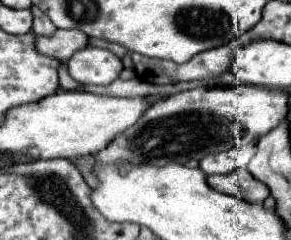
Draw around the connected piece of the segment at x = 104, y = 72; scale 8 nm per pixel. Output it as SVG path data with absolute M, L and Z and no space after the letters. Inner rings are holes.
M85 47L77 51L69 61L69 75L83 85L109 85L123 71L123 63L117 55L99 47Z

